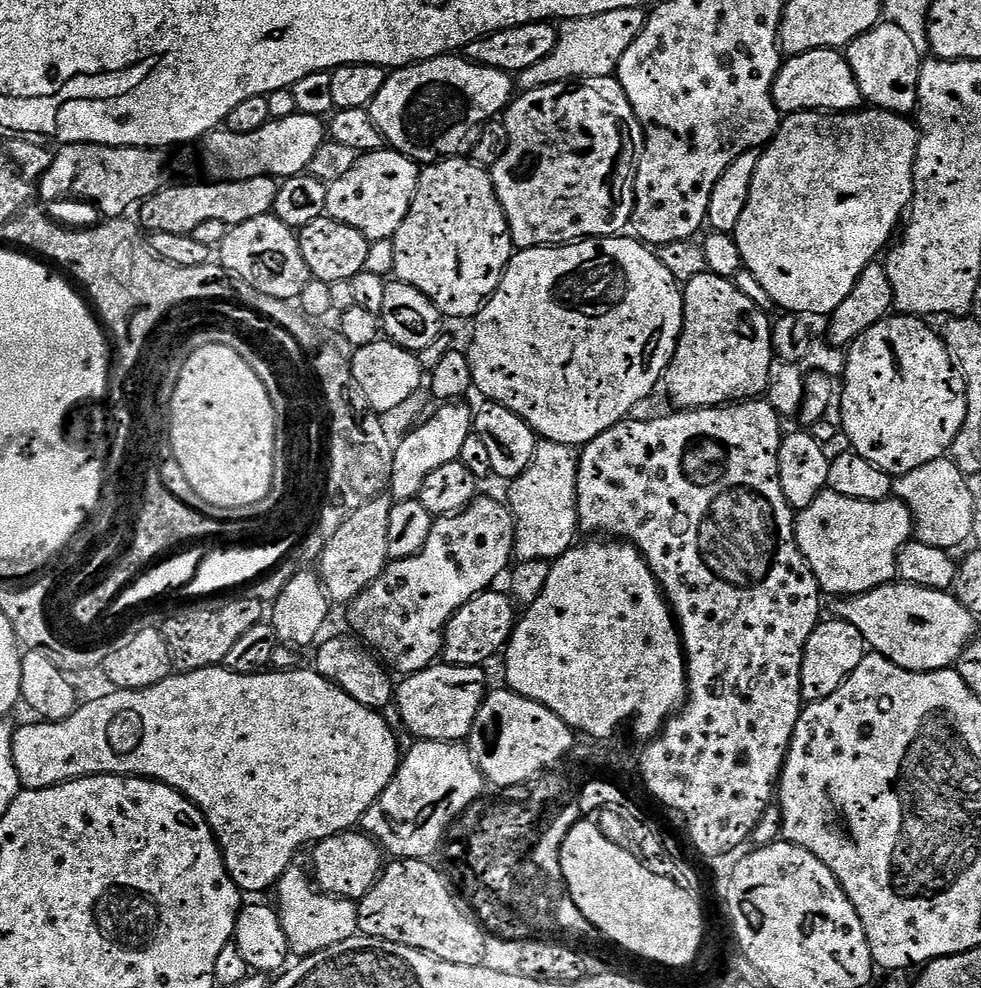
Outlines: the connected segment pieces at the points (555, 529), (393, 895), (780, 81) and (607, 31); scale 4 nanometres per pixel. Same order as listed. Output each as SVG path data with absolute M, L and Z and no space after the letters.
M540 440L534 450L534 458L530 466L518 477L511 481L512 488L506 495L506 503L512 510L512 517L516 523L516 551L517 561L546 560L554 561L562 554L566 554L569 548L577 543L576 532L580 528L578 518L578 506L576 495L578 494L578 466L580 458L577 449L570 444L559 444L549 440Z
M396 858L391 863L389 868L387 865L381 871L374 887L356 904L359 935L382 938L386 942L398 942L398 946L410 946L414 950L430 954L442 962L454 962L454 966L483 965L487 961L484 959L488 956L489 937L458 899L449 877L445 873L444 877L428 860Z
M819 48L806 54L787 57L780 65L772 87L776 108L782 114L793 112L855 112L865 103L847 55L835 48Z
M627 8L626 10L610 10L606 14L598 14L581 20L563 21L556 33L554 50L546 58L542 58L542 62L534 62L534 66L519 73L519 91L529 92L542 86L580 80L584 76L613 75L626 50L630 50L630 46L643 30L645 19L645 9Z

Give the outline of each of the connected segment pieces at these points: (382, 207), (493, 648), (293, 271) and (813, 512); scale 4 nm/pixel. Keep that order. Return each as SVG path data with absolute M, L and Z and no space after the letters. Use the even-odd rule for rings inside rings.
M381 150L363 153L343 178L328 185L327 215L346 226L354 226L354 230L361 232L370 242L391 240L416 197L421 171L421 165L400 152Z
M489 590L478 594L462 610L450 618L444 632L443 663L457 664L463 668L478 668L487 665L491 656L499 657L508 646L508 639L516 628L518 604L507 591Z
M275 214L231 225L226 238L218 246L218 263L233 276L242 278L242 282L254 286L254 290L289 302L300 297L310 279L306 258L302 258L299 235Z
M825 490L810 502L810 506L799 509L796 516L796 541L820 584L821 593L832 595L832 598L861 596L870 590L880 588L883 584L891 584L897 579L898 556L913 539L914 525L912 512L901 500L855 500L842 494Z

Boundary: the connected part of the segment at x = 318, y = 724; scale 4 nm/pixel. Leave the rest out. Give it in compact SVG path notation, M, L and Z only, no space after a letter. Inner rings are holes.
M217 666L173 674L149 688L108 690L105 696L100 696L97 700L88 700L85 704L83 701L65 720L36 722L38 724L17 727L12 733L12 746L18 778L25 789L49 788L83 776L142 776L169 784L171 788L177 788L183 796L197 804L200 813L208 819L212 833L216 836L216 843L220 845L220 851L224 854L224 865L228 867L230 878L240 887L241 893L275 889L286 869L293 867L295 860L292 859L299 848L307 849L313 842L355 829L363 821L372 803L396 777L402 759L402 747L400 748L399 742L396 741L391 726L380 717L383 715L379 711L360 705L339 685L332 684L317 671L308 668L301 666L292 669L291 672L265 670L243 676L226 667Z

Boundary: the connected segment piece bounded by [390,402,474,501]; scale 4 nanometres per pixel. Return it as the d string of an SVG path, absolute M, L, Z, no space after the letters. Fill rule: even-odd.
M464 402L441 403L436 413L432 412L427 419L405 435L402 444L394 450L394 470L390 485L393 501L417 499L426 478L434 470L446 466L446 462L459 460L462 446L474 430L474 412L466 405Z

